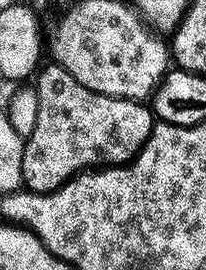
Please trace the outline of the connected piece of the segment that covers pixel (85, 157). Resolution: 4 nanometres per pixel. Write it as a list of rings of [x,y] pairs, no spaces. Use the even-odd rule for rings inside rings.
[[[54,64],[44,65],[40,69],[37,75],[37,91],[40,111],[37,112],[35,126],[26,135],[24,148],[23,186],[33,194],[51,194],[54,190],[60,190],[76,174],[86,174],[112,166],[125,166],[135,161],[135,157],[143,151],[157,125],[150,105],[89,92],[89,88],[77,84],[77,80],[73,80],[73,76],[65,72],[65,68]]]

